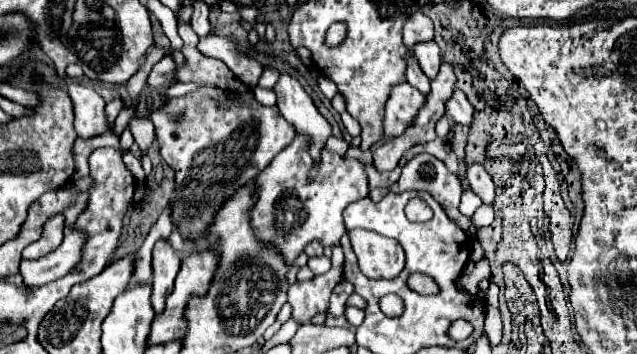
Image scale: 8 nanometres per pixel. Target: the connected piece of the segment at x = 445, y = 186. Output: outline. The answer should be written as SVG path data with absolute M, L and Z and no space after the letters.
M418 154L418 156L414 156L414 158L402 168L402 174L400 174L400 178L398 178L396 184L386 186L386 188L376 188L376 190L372 190L372 192L370 192L370 198L372 198L374 202L378 202L378 200L382 200L386 194L390 194L390 192L406 192L406 190L418 190L418 192L422 190L422 192L432 194L432 198L438 200L438 204L446 210L446 214L452 216L452 218L456 218L458 224L462 224L464 232L470 230L470 220L464 218L464 216L458 212L458 204L460 204L460 196L462 196L462 184L460 184L460 180L458 180L458 176L452 174L442 160L438 160L438 158L430 156L430 154Z

